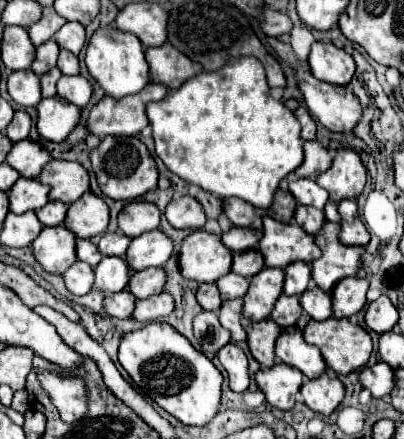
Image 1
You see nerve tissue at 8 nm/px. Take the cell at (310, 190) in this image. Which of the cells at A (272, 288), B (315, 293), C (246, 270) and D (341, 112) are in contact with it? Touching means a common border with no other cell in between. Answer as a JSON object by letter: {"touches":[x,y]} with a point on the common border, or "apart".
{"A":"apart","B":"apart","C":"apart","D":"apart"}

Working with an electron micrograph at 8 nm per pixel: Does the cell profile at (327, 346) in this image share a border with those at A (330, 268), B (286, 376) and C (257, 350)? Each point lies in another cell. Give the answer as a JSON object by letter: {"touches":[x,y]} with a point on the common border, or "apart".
{"A":"apart","B":"apart","C":"apart"}

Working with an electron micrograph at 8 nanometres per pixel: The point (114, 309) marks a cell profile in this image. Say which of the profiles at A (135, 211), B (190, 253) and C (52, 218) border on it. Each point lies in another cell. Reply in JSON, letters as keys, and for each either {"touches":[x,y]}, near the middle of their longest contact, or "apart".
{"A":"apart","B":"apart","C":"apart"}

